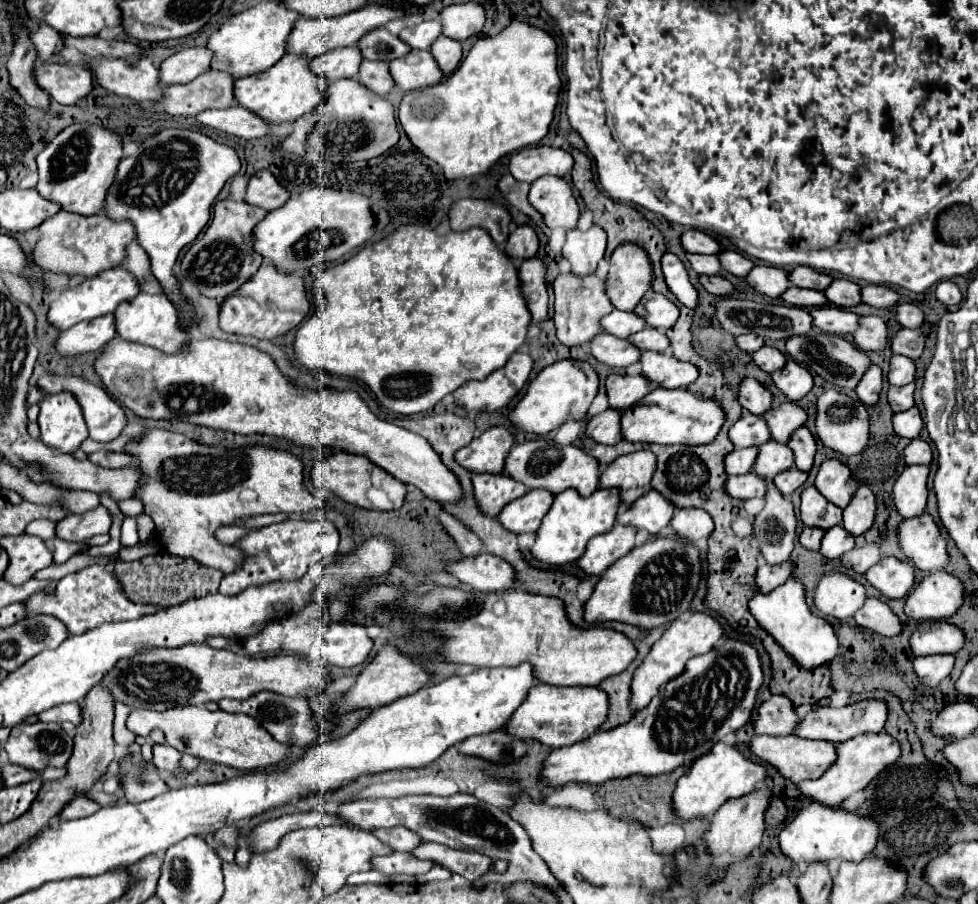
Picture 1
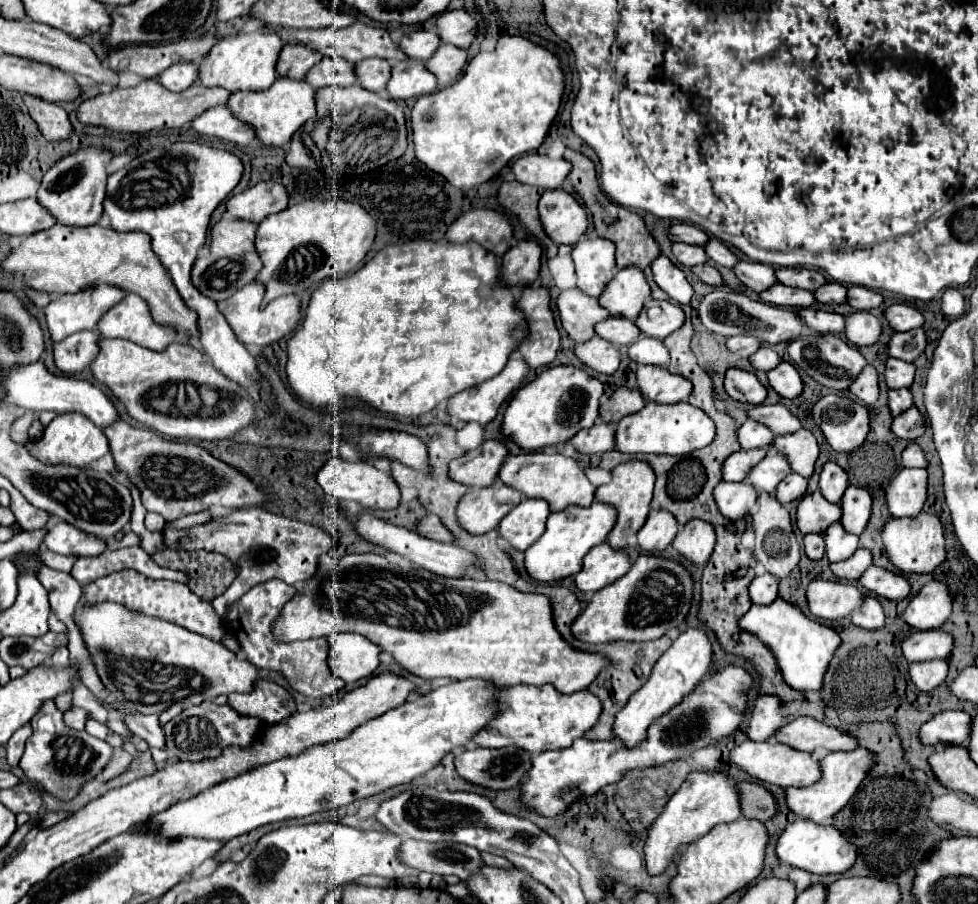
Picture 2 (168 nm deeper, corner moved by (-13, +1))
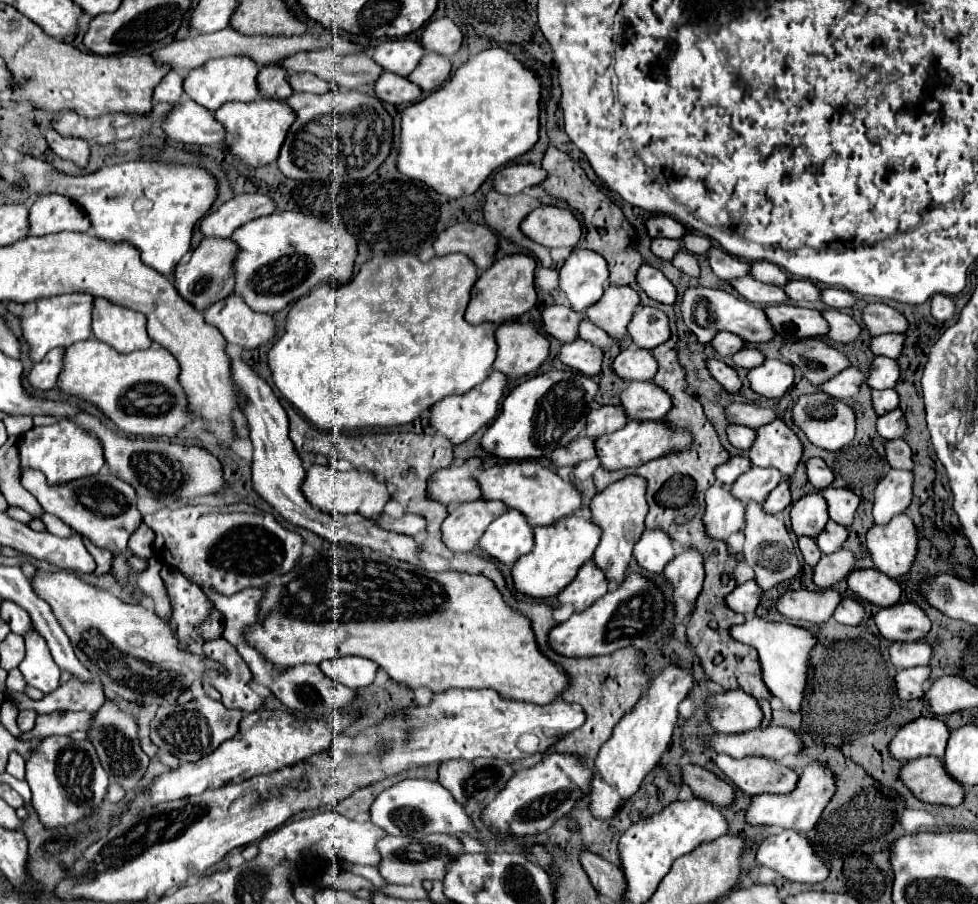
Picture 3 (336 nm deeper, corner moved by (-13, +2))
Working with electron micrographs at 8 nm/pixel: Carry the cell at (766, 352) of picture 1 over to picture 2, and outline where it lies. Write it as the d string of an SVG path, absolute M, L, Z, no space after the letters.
M761 346L753 356L749 356L749 362L751 362L751 366L755 368L755 370L771 370L773 366L777 366L779 362L781 362L781 358L779 358L779 354L775 352L775 350L771 350L771 348L765 348L765 346Z

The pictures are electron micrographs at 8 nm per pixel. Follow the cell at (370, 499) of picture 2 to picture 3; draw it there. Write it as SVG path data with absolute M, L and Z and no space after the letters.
M311 465L305 483L303 493L309 499L311 505L335 513L335 515L347 515L347 513L361 513L363 517L373 517L377 513L383 513L383 507L391 499L387 493L385 483L377 481L375 475L367 469L349 469L349 471L337 471L327 465Z

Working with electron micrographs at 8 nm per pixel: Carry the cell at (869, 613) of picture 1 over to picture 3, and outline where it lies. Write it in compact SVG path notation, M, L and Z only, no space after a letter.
M845 597L839 603L839 607L835 609L833 619L843 623L843 625L859 625L865 619L865 607L863 607L863 603L859 599Z

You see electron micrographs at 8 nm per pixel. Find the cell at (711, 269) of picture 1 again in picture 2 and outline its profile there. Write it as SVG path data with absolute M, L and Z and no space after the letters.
M673 244L671 246L673 256L683 264L683 266L697 266L697 264L705 264L705 250L701 250L701 246L693 246L693 244Z

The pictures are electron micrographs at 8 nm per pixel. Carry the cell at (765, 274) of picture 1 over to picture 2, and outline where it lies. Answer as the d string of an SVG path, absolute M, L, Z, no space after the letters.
M737 262L733 266L733 272L735 276L751 290L755 292L761 292L769 286L773 286L777 280L773 278L773 268L767 266L767 264L757 264L757 262Z

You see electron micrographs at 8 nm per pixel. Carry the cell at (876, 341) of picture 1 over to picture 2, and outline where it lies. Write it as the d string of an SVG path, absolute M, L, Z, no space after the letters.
M853 312L845 316L845 338L855 346L871 346L881 334L879 318L869 312Z

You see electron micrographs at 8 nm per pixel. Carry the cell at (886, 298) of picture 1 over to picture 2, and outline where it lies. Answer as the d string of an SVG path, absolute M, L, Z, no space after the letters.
M863 286L847 288L847 304L855 310L871 310L871 308L877 308L881 302L883 302L883 296L869 288L863 288Z

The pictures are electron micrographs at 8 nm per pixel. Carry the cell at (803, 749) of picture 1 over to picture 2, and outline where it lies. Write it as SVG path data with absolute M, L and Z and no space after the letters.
M745 740L743 744L735 746L729 752L729 762L735 764L739 770L747 772L751 778L759 780L759 782L767 782L767 784L775 784L781 788L803 788L803 786L811 786L813 782L817 782L819 770L817 770L817 760L811 758L811 754L801 754L799 750L789 750L789 746L777 746L777 742L773 740L765 740L765 742L753 742L753 740Z

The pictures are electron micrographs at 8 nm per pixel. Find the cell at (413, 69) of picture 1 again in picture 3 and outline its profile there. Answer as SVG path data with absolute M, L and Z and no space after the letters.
M381 73L381 77L375 83L375 93L381 101L403 105L403 103L415 103L423 93L409 81L407 77L397 77L395 73Z

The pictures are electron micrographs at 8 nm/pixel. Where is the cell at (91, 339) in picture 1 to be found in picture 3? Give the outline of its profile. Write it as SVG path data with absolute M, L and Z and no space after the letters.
M53 349L43 361L35 363L35 367L29 373L29 383L37 389L55 387L61 375L61 355L65 355L65 349Z

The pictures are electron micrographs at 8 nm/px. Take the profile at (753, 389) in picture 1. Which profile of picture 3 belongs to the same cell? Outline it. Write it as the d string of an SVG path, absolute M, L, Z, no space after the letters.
M709 359L707 367L709 367L711 375L723 385L723 389L727 393L731 393L731 395L741 393L743 385L741 385L741 379L739 379L739 375L737 375L737 371L733 367L729 367L729 365L725 365L723 361L717 361L717 359Z

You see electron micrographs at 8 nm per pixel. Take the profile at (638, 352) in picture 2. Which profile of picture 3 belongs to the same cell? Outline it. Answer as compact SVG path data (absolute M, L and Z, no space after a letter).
M627 347L615 357L613 369L627 381L651 381L657 373L657 359L653 357L651 349Z

